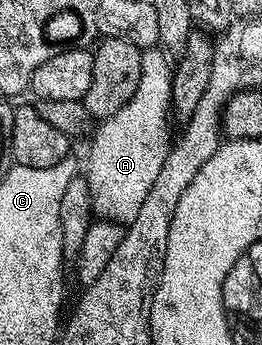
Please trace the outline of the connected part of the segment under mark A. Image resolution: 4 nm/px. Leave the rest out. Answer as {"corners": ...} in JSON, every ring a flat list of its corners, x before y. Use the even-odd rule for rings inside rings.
{"corners":[[157,47,145,49,142,53,142,61,140,62,140,82,136,85,136,94,132,94,132,98,120,110,116,110,116,114,112,114,109,118,101,121,93,129,92,139,90,144,90,161,84,164,84,175,88,182,88,190,90,191,90,201,94,207,94,216,100,218,103,216,106,220,115,220,119,226,125,226,132,223,136,218,136,214,140,214,140,206,144,202,144,197,148,195,148,190,152,190,152,182,156,182,157,176,160,174,160,166,164,166,164,158,170,152,170,145,172,143,172,132,170,136,170,120,172,121,172,109,170,103,172,102,172,78,174,73,172,71,172,64,168,61,167,53,159,50]]}

